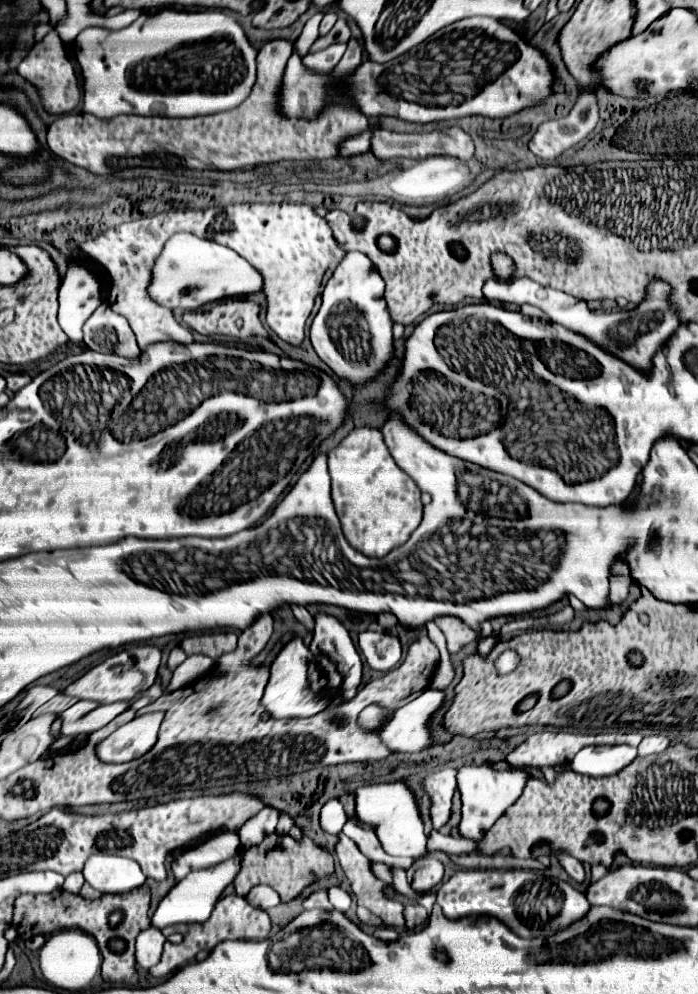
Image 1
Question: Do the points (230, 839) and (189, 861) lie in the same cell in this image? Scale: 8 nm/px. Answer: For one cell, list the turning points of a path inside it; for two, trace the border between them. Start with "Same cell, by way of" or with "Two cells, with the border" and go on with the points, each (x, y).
Same cell, by way of (208, 849)

